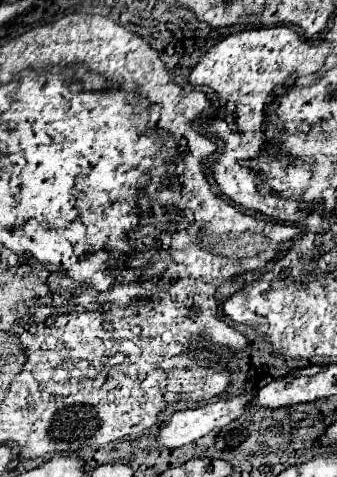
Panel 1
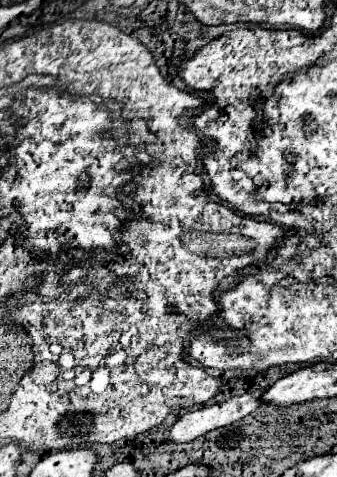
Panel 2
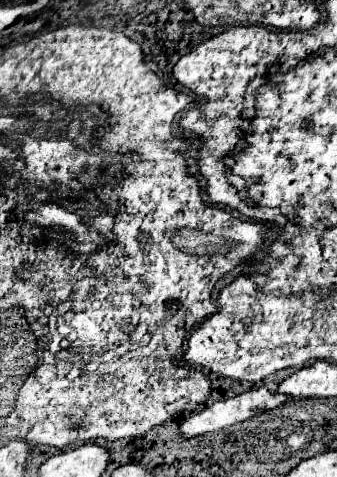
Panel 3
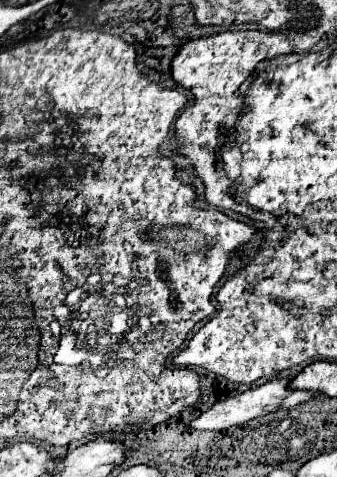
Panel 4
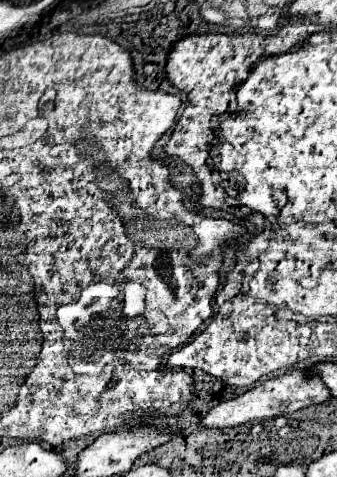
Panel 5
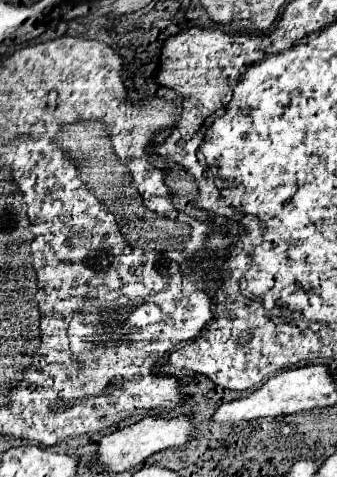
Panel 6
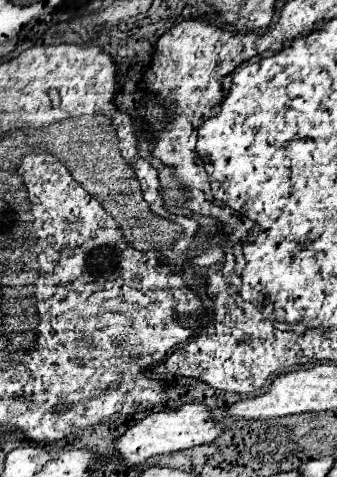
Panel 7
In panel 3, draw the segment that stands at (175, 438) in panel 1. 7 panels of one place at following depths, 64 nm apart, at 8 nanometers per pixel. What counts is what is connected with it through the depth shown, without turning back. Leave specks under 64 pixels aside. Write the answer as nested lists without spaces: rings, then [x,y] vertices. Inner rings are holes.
[[[270,382],[260,388],[248,390],[240,396],[234,396],[234,398],[228,398],[222,402],[214,402],[206,410],[186,418],[180,424],[180,434],[190,438],[196,434],[222,430],[222,428],[228,428],[236,422],[244,422],[246,418],[256,416],[264,410],[278,408],[290,400],[292,400],[290,396],[278,392],[278,382]]]

